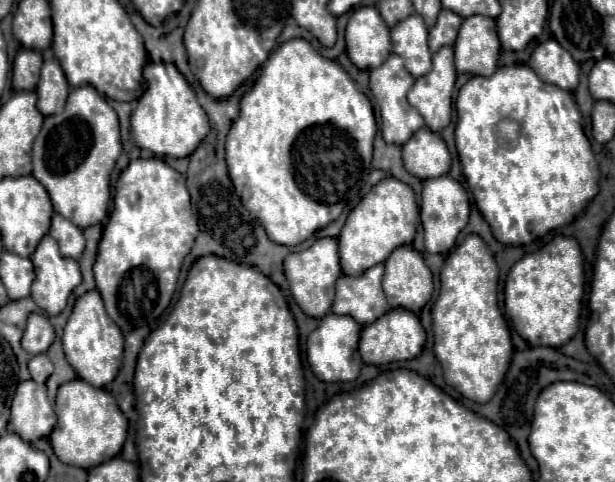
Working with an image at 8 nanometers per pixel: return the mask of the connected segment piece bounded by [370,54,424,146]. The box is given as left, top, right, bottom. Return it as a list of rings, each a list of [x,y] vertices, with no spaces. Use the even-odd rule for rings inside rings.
[[[390,54],[382,66],[378,66],[376,70],[370,70],[370,90],[376,98],[376,104],[380,106],[382,134],[388,144],[402,146],[418,128],[424,126],[424,118],[406,100],[406,94],[412,88],[412,84],[414,84],[414,78],[412,78],[412,74],[408,74],[408,70],[404,68],[404,62],[398,54]]]

